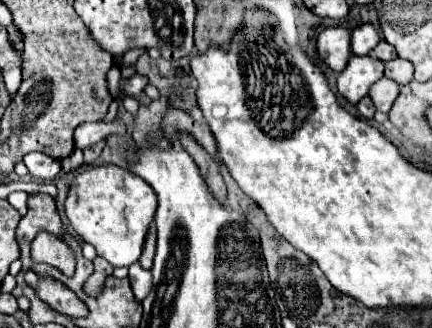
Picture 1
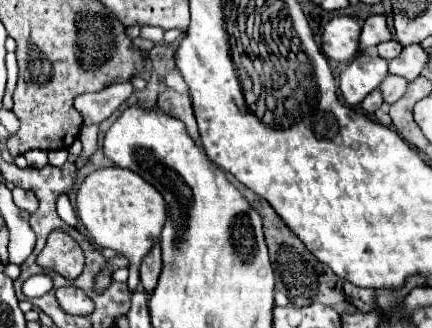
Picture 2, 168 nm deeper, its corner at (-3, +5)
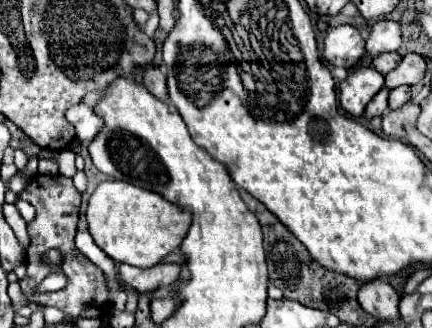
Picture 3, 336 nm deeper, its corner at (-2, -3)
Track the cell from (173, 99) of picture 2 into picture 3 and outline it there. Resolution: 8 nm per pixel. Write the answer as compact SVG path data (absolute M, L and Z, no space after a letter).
M150 68L144 72L144 86L150 90L152 96L156 96L162 102L168 102L168 86L166 86L166 72L160 68Z

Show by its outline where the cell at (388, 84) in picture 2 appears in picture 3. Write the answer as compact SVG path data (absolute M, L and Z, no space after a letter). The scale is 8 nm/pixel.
M398 86L394 90L390 90L390 98L388 98L388 104L392 110L400 108L402 104L406 104L410 100L410 86Z

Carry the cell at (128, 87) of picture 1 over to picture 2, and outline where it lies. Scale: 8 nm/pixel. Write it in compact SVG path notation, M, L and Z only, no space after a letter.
M131 82L111 84L109 88L105 88L101 92L79 94L75 98L73 106L81 112L85 126L101 124L103 120L107 120L131 96L131 92L133 92Z

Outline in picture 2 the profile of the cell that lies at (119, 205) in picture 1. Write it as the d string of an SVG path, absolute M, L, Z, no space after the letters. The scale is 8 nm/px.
M109 166L105 170L99 168L85 178L77 194L77 212L97 246L117 250L129 258L127 285L133 293L140 283L141 260L161 238L161 230L167 220L167 206L163 196L135 172Z

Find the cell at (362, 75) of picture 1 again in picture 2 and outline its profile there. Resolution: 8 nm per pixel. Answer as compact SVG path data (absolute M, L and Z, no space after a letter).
M359 54L343 72L341 72L341 94L349 106L357 106L363 98L379 88L387 76L387 60L379 56Z

